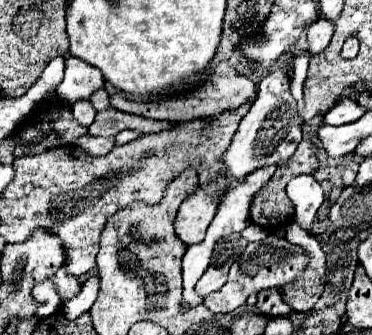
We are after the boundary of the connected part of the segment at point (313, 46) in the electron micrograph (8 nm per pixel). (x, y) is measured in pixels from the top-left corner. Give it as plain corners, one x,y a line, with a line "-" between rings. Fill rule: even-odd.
320,16
320,20
308,28
308,54
314,56
326,50
326,46
330,44
332,32
334,32
334,26
328,20
324,20
324,16

